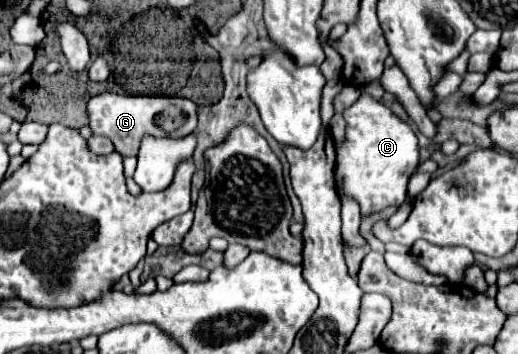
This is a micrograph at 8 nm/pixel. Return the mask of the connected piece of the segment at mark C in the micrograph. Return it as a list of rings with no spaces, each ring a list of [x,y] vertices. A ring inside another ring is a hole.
[[[362,92],[360,98],[344,110],[344,120],[348,122],[346,126],[346,142],[340,144],[336,150],[338,158],[336,158],[336,180],[338,180],[338,190],[354,200],[358,200],[360,208],[362,208],[362,216],[370,214],[370,212],[378,212],[384,208],[396,208],[404,202],[406,198],[406,184],[410,180],[410,176],[414,174],[416,166],[418,166],[418,138],[414,134],[414,130],[400,120],[390,108],[386,108],[382,102],[374,100],[370,94]]]

